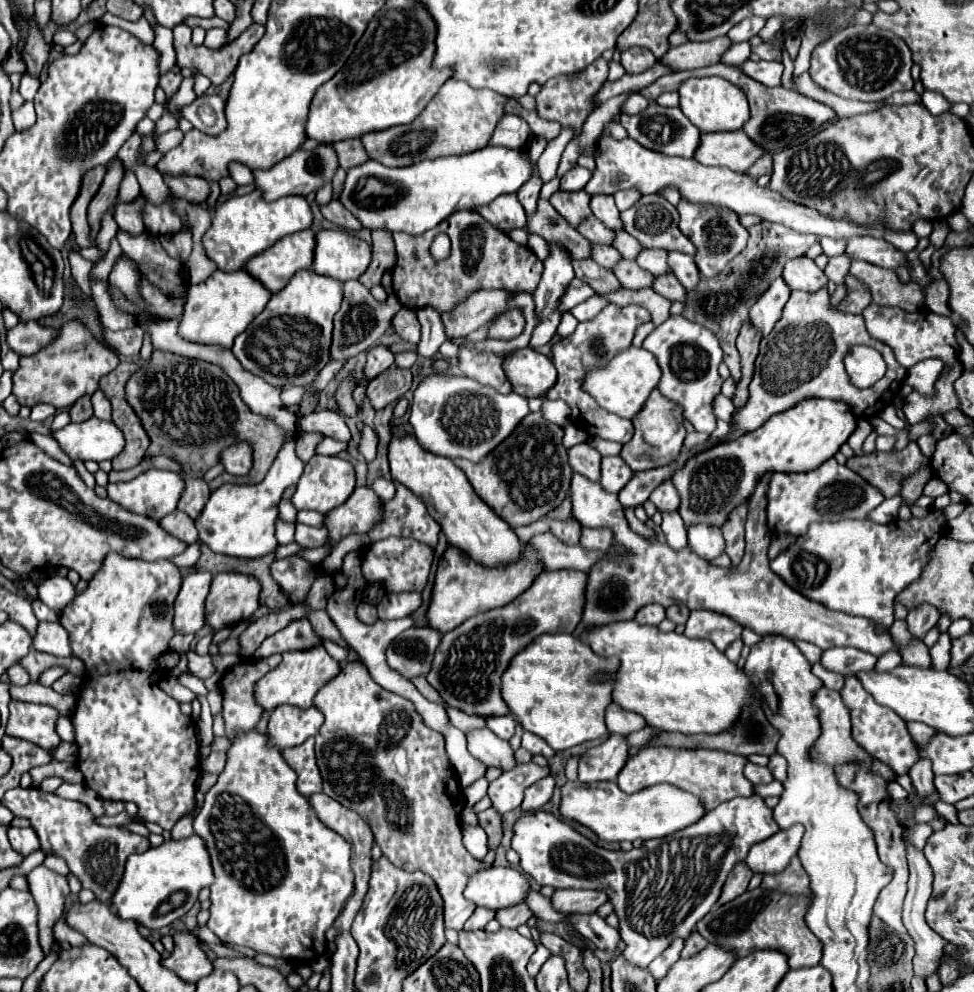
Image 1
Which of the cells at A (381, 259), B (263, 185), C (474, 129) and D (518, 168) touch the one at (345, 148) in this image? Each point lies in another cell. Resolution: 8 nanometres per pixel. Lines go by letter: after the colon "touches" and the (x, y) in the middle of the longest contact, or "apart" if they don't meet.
A: apart
B: touches (336, 155)
C: touches (364, 148)
D: touches (357, 164)

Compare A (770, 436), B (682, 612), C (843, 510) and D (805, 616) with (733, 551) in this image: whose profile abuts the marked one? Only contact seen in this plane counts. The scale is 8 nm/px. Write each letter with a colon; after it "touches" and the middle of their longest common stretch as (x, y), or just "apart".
A: touches (730, 512)
B: apart
C: apart
D: touches (745, 537)

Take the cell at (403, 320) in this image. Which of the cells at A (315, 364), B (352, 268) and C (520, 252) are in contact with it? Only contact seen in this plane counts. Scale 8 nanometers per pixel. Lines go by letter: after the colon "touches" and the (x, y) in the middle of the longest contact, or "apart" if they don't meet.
A: apart
B: apart
C: touches (408, 307)

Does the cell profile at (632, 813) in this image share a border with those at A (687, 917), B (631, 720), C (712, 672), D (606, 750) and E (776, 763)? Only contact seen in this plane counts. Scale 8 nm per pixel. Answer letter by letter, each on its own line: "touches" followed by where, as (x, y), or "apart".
A: touches (677, 830)
B: apart
C: apart
D: touches (597, 782)
E: apart

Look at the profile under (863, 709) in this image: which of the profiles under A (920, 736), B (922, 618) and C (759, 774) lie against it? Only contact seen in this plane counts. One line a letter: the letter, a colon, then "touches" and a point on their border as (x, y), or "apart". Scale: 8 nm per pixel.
A: touches (909, 734)
B: apart
C: apart

